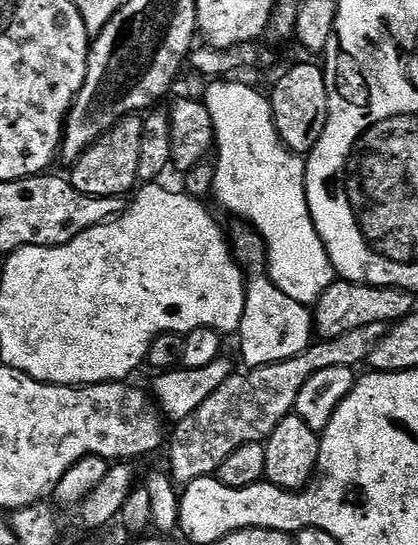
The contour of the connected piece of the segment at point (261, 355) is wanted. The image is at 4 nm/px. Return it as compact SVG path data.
M241 224L230 236L231 252L240 268L253 273L246 278L244 314L238 331L240 354L247 369L288 361L310 347L314 340L313 313L295 299L289 298L274 284L268 273L268 246L252 226Z

